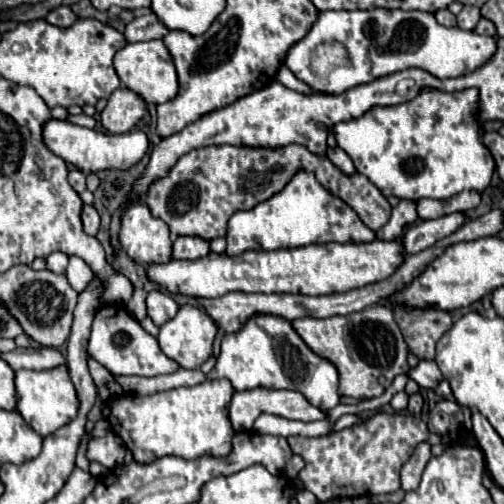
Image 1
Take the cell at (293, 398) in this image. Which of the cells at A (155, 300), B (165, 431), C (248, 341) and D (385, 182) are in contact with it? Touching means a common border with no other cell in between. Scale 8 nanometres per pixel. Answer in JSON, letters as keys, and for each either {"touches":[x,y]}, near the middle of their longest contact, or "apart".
{"A":"apart","B":{"touches":[227,413]},"C":{"touches":[285,389]},"D":"apart"}

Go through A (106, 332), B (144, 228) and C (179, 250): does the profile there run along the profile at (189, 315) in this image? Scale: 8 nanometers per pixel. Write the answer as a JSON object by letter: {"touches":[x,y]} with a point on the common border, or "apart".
{"A":{"touches":[166,354]},"B":"apart","C":"apart"}

